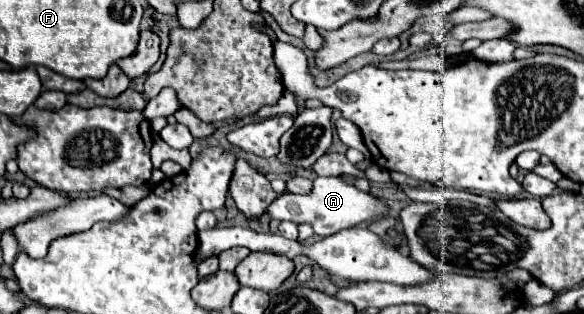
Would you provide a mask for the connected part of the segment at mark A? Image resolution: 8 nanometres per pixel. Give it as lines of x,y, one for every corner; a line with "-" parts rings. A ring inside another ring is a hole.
317,177
313,183
313,189
307,195
293,195
293,193
283,193
279,195
269,207
267,215
277,221
293,221
295,225
309,223
317,235
333,235
337,231
349,229
353,225
365,223
365,221
375,221
391,213
391,207
387,201
375,197
373,193
365,193
357,189
355,185
343,181
341,177

